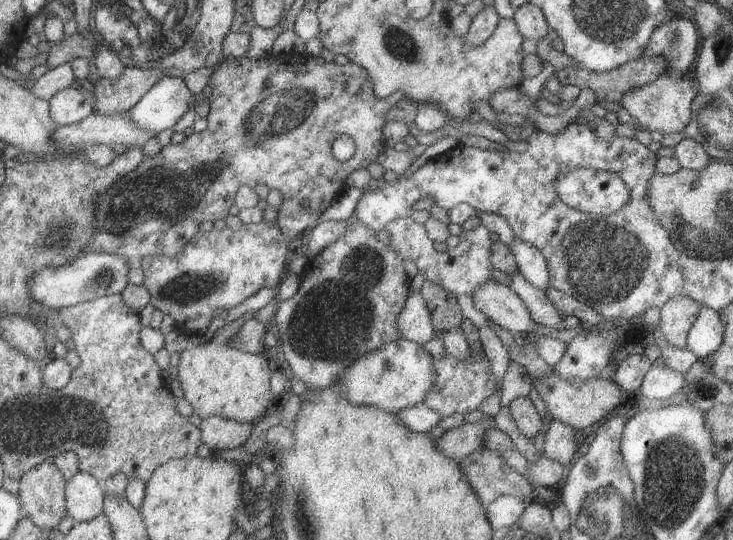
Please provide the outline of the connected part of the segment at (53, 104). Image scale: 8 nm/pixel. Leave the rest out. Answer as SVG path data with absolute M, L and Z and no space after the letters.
M68 87L59 90L48 104L50 118L59 126L80 122L93 113L93 102L89 99L86 89Z

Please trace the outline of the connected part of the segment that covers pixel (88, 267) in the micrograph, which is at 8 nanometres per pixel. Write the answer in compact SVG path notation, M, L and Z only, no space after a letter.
M86 252L76 258L71 258L71 261L66 262L66 264L60 264L56 268L44 268L40 270L36 276L32 276L26 284L26 288L30 290L30 296L44 307L54 309L59 311L64 307L71 307L72 305L77 305L78 303L83 303L86 301L91 301L92 299L97 299L106 295L120 294L123 288L128 286L128 272L132 266L128 264L131 261L125 259L123 256L116 256L116 254L108 253L94 253Z

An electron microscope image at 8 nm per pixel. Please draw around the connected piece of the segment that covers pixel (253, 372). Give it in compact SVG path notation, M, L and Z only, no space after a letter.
M212 340L189 345L179 354L178 380L183 396L200 418L221 416L239 423L255 423L271 410L275 400L270 390L273 370L266 354L240 351Z

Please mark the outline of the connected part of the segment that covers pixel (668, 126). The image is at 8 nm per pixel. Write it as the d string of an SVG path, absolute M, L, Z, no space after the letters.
M662 74L646 86L636 86L636 88L630 88L628 92L624 92L621 106L626 108L633 119L638 120L638 128L648 130L650 133L654 130L663 134L680 132L688 126L690 118L692 118L690 104L696 93L697 83L690 75L674 78L674 76Z

